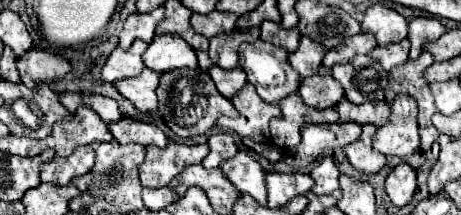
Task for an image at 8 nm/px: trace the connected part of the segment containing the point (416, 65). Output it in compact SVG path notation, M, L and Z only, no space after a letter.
M423 52L417 60L407 60L401 66L389 70L389 90L409 94L419 106L419 134L421 134L421 152L429 152L431 144L439 138L439 132L431 124L431 116L437 112L431 90L423 72L427 66L433 64L431 52Z

